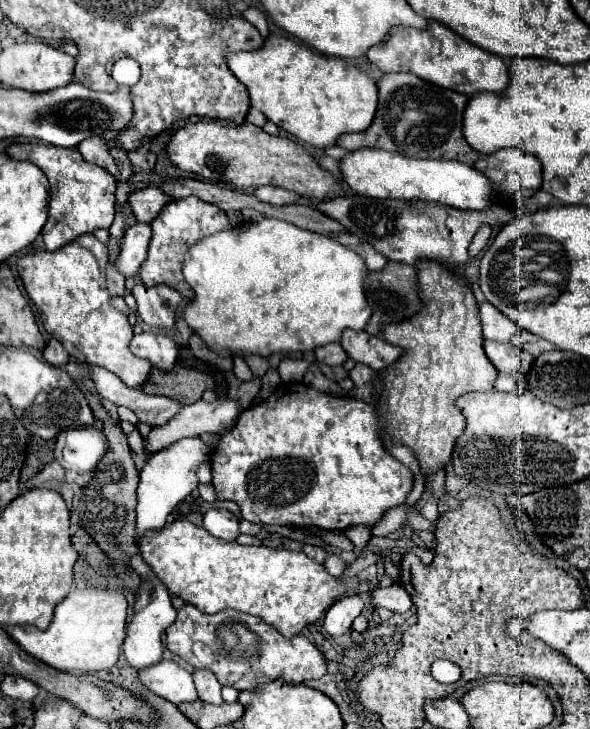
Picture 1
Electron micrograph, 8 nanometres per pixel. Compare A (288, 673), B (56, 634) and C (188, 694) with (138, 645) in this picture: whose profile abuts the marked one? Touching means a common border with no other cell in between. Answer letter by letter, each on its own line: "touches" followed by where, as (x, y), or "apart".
A: touches (172, 622)
B: touches (122, 642)
C: touches (149, 665)

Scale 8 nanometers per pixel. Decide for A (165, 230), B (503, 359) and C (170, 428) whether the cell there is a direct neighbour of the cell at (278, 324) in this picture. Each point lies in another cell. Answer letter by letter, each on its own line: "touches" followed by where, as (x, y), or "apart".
A: touches (183, 259)
B: apart
C: apart

